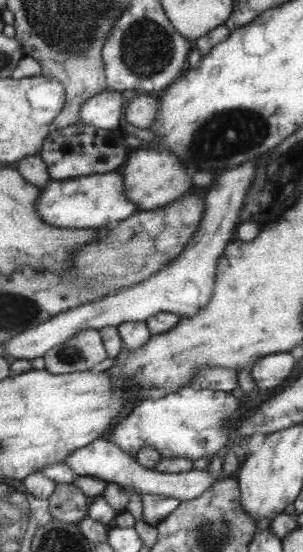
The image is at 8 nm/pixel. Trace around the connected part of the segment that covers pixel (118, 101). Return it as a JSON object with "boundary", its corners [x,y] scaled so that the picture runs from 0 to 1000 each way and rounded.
{"boundary":[[[337,165],[271,188],[261,219],[343,236],[403,234],[416,187],[403,167]]]}

